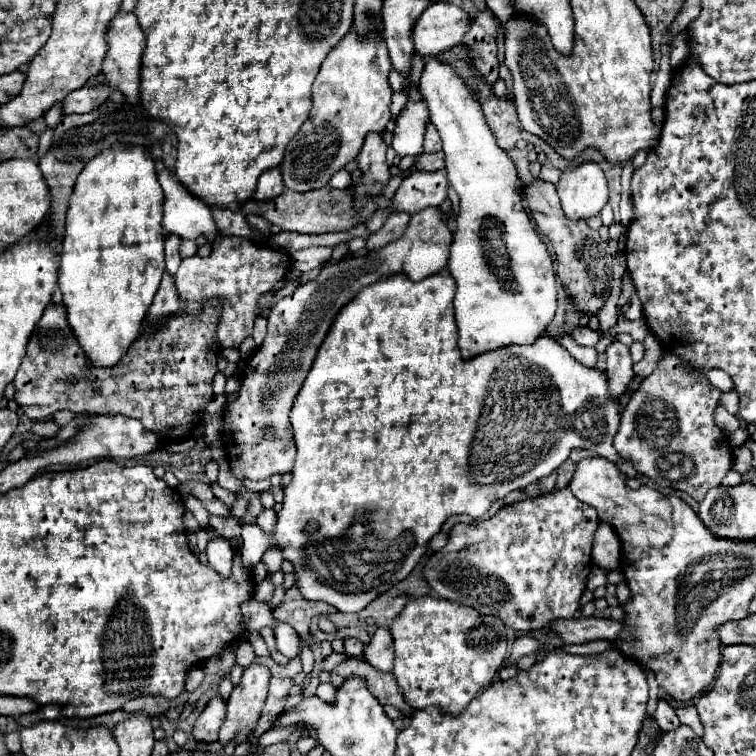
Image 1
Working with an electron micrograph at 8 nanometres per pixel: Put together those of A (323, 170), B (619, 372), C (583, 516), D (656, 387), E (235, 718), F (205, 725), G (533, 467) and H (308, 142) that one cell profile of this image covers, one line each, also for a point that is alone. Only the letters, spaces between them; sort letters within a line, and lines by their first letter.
A H
B
C
D
E
F
G

